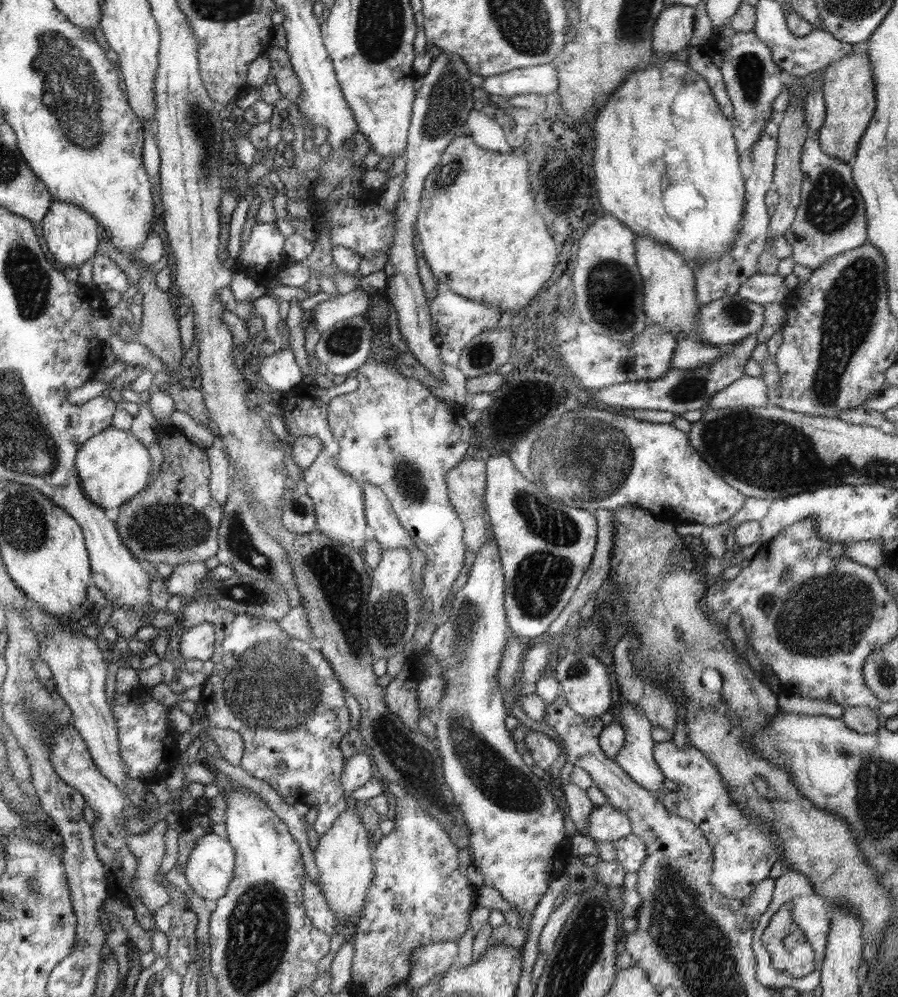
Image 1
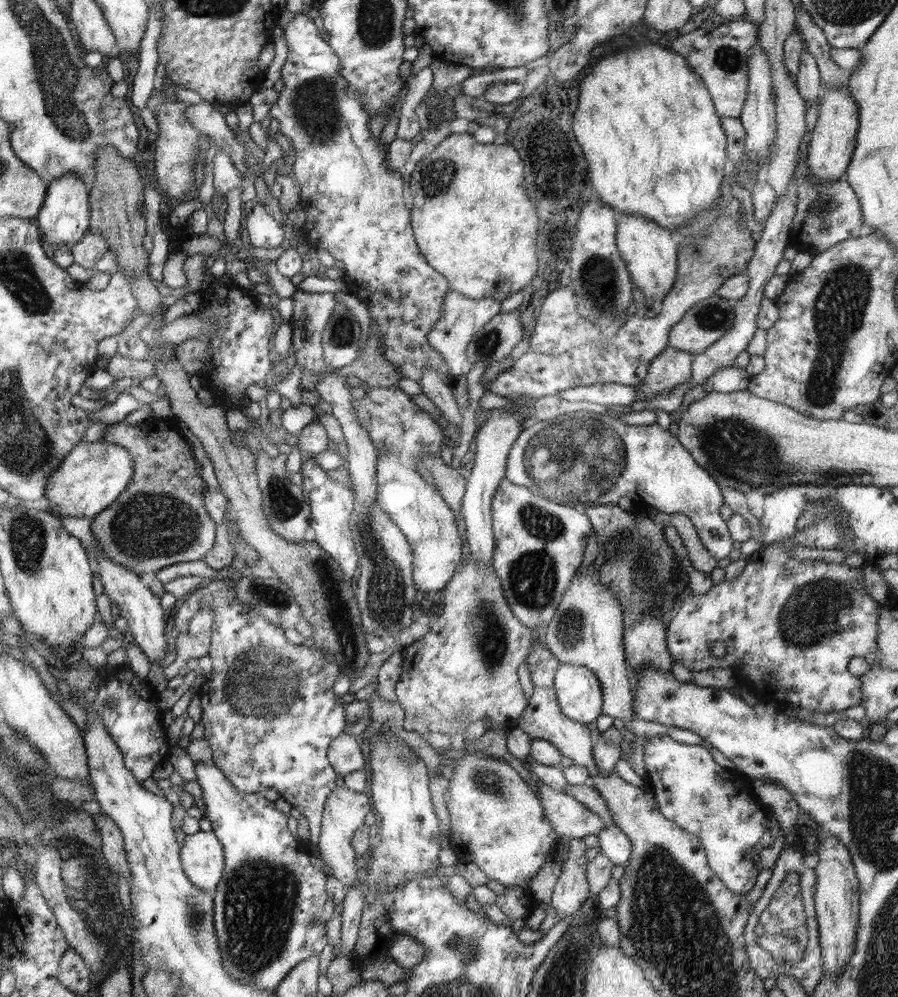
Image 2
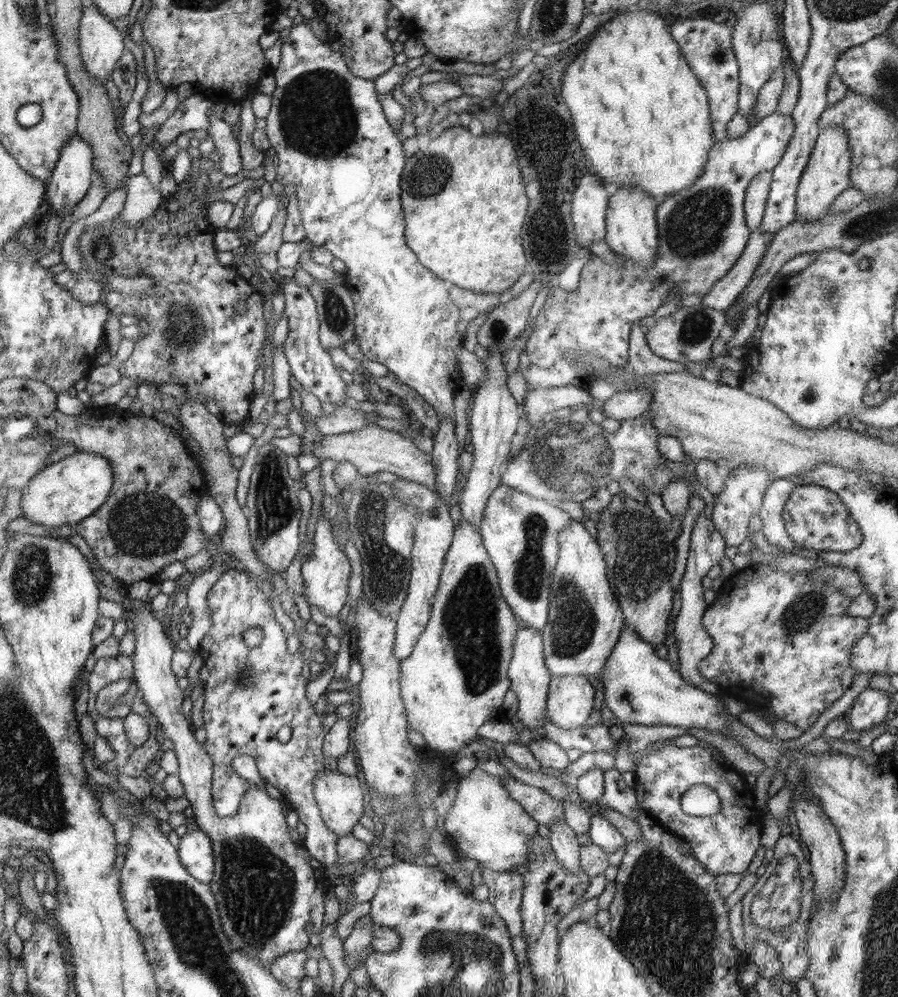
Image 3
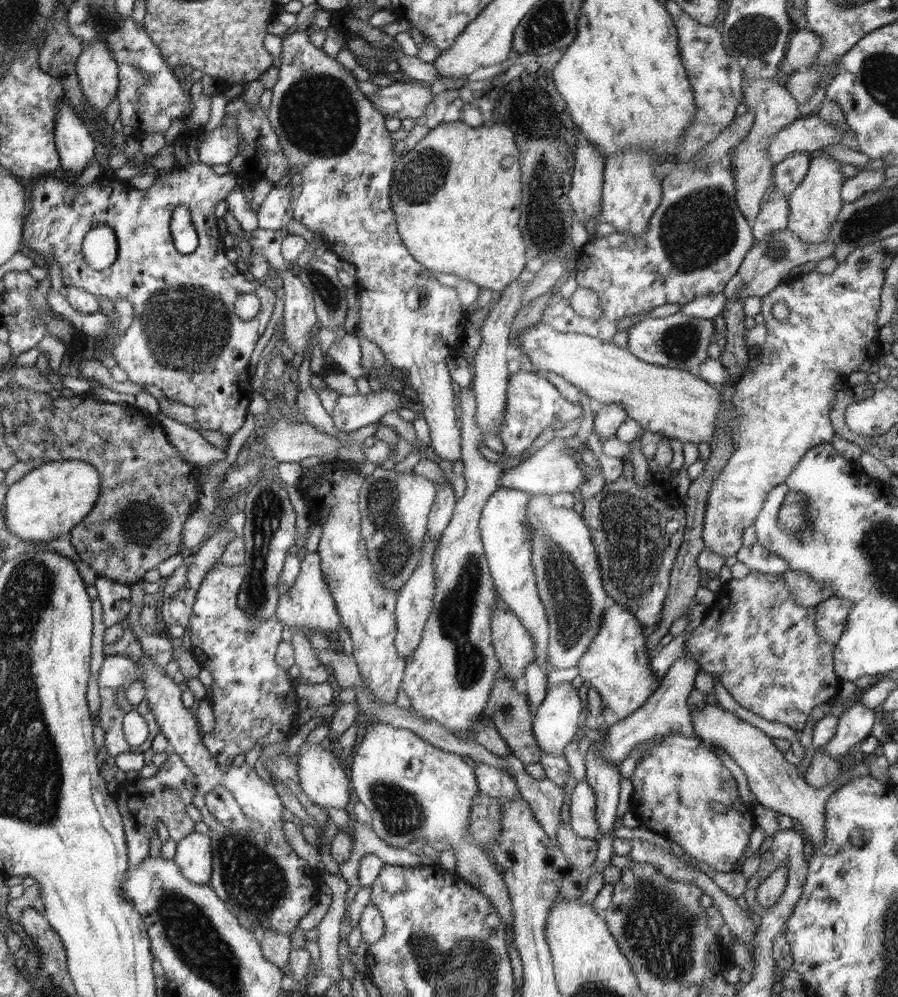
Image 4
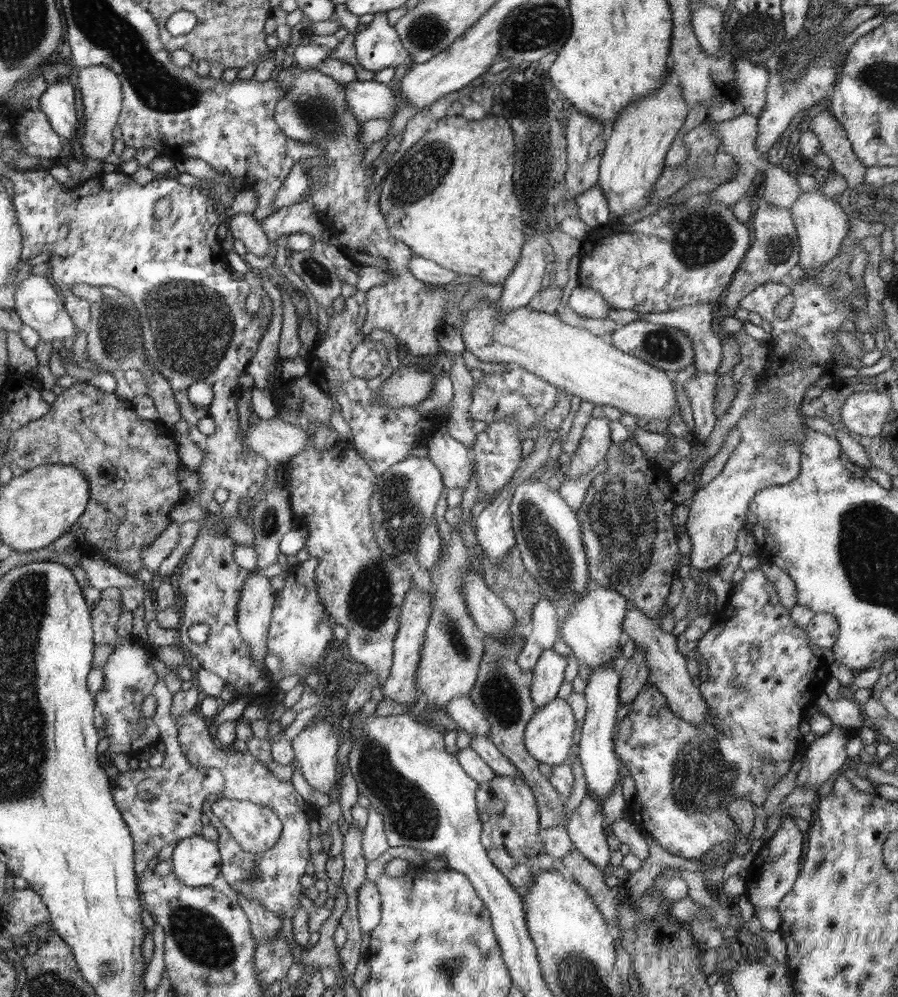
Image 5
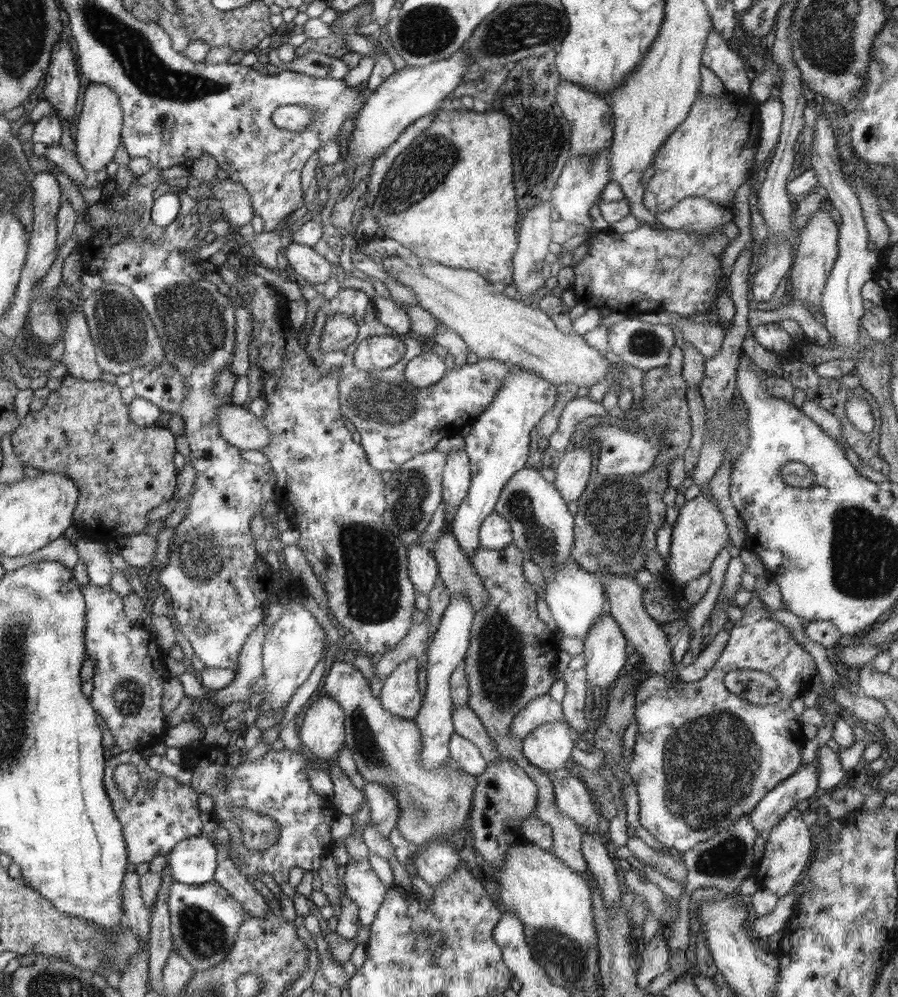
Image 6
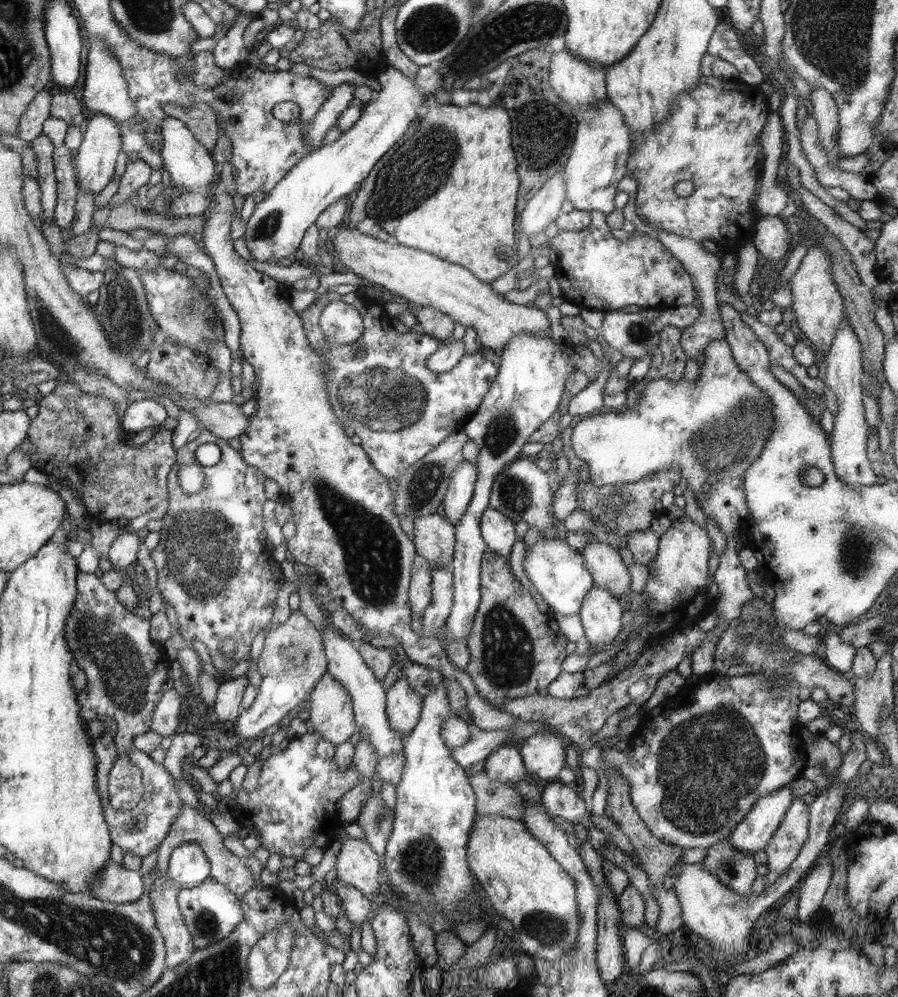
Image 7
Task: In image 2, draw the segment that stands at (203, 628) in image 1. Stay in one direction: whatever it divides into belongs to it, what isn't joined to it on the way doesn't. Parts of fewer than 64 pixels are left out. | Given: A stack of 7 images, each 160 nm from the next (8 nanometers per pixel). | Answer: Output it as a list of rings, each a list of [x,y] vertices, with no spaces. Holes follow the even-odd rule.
[[[211,631],[199,632],[190,636],[187,632],[180,633],[176,639],[176,651],[170,663],[164,668],[167,680],[179,676],[179,670],[186,665],[190,658],[202,658],[210,650]]]

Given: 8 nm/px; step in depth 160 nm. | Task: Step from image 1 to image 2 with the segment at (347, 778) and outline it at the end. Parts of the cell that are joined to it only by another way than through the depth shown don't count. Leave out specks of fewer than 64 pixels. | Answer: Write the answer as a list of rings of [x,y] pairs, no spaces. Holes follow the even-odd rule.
[[[342,733],[332,740],[326,753],[329,763],[338,774],[346,776],[354,770],[362,770],[366,758],[361,746],[364,742],[356,735]]]

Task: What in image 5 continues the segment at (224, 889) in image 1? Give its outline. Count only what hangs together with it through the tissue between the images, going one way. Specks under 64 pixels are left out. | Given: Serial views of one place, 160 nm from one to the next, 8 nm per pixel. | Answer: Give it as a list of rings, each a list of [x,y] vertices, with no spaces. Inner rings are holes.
[[[190,836],[175,844],[173,874],[190,887],[210,887],[222,872],[222,854],[216,842]]]

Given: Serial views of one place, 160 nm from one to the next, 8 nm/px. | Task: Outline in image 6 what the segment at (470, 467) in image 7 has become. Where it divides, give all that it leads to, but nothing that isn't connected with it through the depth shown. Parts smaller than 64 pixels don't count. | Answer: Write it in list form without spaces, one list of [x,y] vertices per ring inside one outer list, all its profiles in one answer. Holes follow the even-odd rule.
[[[465,450],[446,454],[442,480],[444,504],[453,512],[466,498],[471,485],[469,457]]]

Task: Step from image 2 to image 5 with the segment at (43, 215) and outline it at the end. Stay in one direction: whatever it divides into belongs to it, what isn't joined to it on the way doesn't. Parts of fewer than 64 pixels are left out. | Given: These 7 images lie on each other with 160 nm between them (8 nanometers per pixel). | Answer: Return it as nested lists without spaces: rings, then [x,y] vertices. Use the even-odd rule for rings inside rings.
[[[68,81],[50,84],[40,96],[41,108],[50,119],[50,124],[60,136],[72,140],[78,130],[78,116],[74,106],[74,86]]]

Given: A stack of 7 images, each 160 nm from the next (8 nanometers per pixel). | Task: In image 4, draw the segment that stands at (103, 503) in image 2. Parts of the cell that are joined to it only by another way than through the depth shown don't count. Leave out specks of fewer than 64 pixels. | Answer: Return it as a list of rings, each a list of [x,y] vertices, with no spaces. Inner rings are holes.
[[[48,461],[8,486],[5,496],[5,526],[24,542],[47,542],[74,530],[99,500],[101,476],[86,461]]]

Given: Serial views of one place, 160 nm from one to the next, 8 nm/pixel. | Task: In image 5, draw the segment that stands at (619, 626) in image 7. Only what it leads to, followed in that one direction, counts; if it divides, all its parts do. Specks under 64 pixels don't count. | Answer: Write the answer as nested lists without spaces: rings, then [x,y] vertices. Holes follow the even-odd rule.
[[[616,666],[598,667],[591,670],[584,690],[587,713],[581,728],[581,739],[577,744],[579,748],[578,754],[584,770],[589,794],[592,794],[601,804],[610,798],[610,793],[616,788],[615,782],[621,767],[621,764],[618,764],[616,759],[615,744],[612,739],[612,731],[616,727],[616,712],[618,712],[620,707],[620,681],[621,676],[618,674]]]

